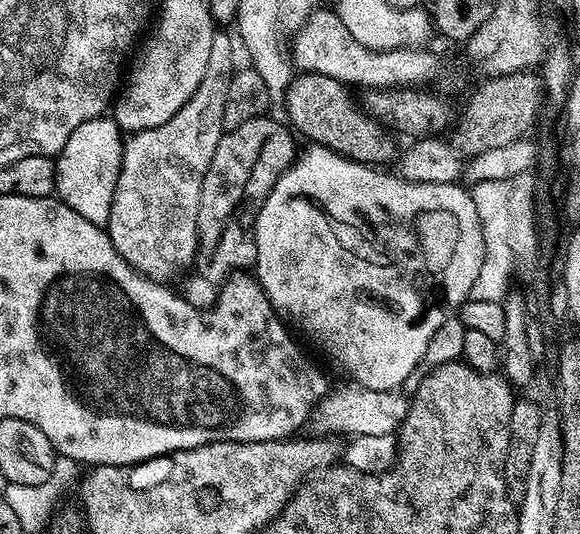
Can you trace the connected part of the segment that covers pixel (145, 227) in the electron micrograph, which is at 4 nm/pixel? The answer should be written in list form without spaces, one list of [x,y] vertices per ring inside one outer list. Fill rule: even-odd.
[[[218,30],[215,31],[214,37],[212,38],[212,51],[208,53],[208,66],[204,66],[204,78],[200,78],[200,86],[196,86],[196,94],[192,94],[192,98],[188,98],[188,102],[184,102],[184,106],[180,106],[180,110],[176,110],[176,114],[172,114],[172,118],[168,118],[168,122],[164,122],[164,126],[152,126],[151,128],[145,128],[144,130],[140,130],[139,132],[133,133],[123,143],[122,145],[122,165],[120,166],[120,174],[118,175],[118,181],[116,182],[116,194],[112,198],[112,210],[110,211],[110,223],[108,225],[108,231],[110,233],[110,240],[116,246],[116,250],[120,255],[123,256],[127,260],[127,262],[132,265],[136,269],[136,271],[141,272],[143,276],[149,276],[151,280],[156,280],[159,282],[166,282],[169,276],[174,276],[177,272],[182,272],[186,267],[189,266],[190,263],[192,265],[195,263],[196,257],[199,255],[198,250],[198,211],[200,210],[200,202],[202,201],[202,179],[204,178],[204,174],[208,174],[208,166],[212,162],[212,154],[216,154],[216,146],[220,142],[220,138],[224,135],[224,129],[222,126],[222,115],[224,114],[224,98],[228,98],[228,82],[231,78],[234,77],[236,71],[236,63],[234,64],[234,44],[235,41],[232,39],[230,41],[230,36],[226,30]]]

